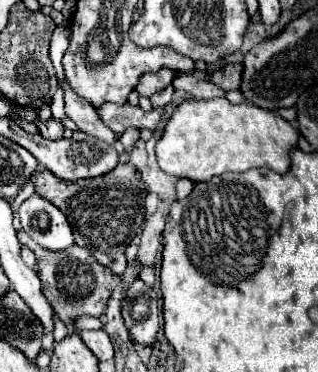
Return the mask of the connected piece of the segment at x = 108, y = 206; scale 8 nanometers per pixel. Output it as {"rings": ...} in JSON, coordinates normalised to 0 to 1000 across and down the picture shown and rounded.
{"rings":[[[368,444],[355,460],[343,460],[324,476],[292,481],[255,481],[255,487],[204,487],[173,476],[154,454],[129,454],[97,476],[110,497],[110,519],[142,530],[154,546],[186,556],[223,610],[236,616],[236,653],[255,664],[280,664],[286,685],[330,718],[343,718],[355,734],[387,739],[399,718],[393,669],[412,653],[412,642],[443,621],[450,605],[450,540],[462,530],[462,513],[443,492],[431,492],[431,465],[418,444]]]}

